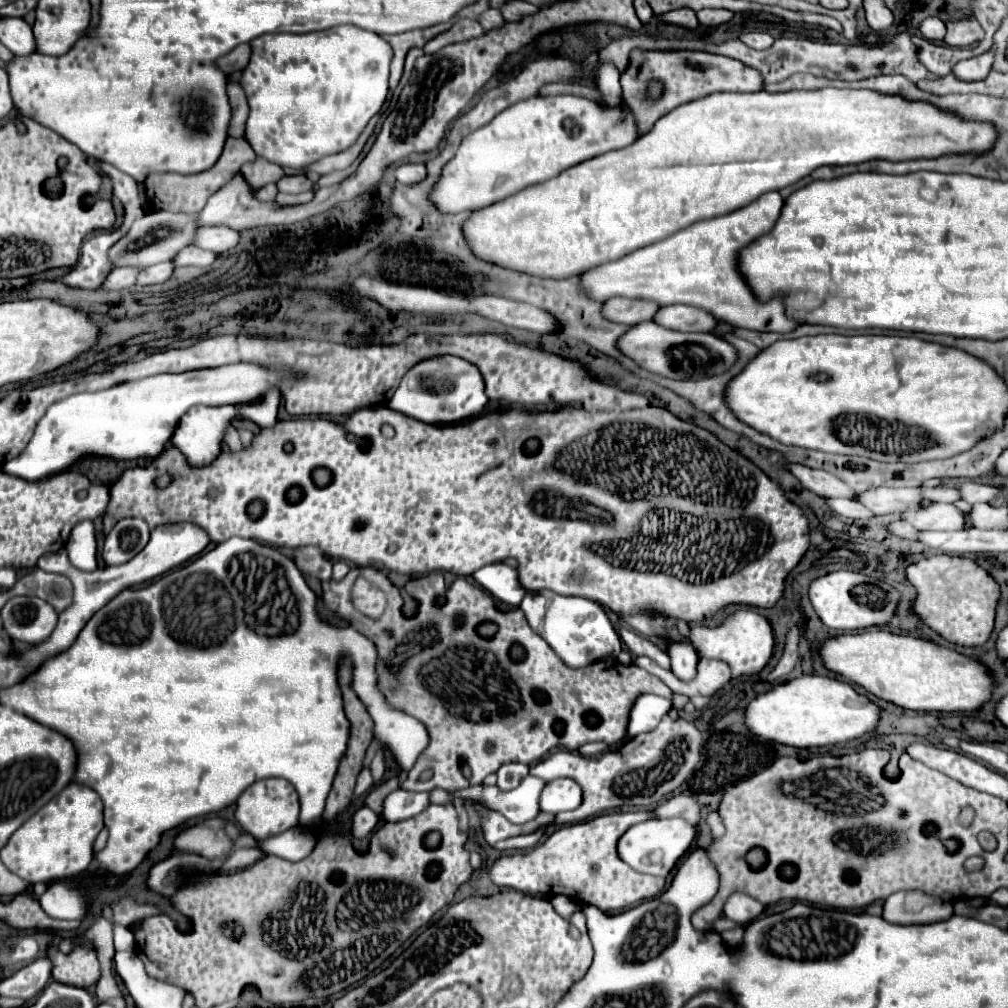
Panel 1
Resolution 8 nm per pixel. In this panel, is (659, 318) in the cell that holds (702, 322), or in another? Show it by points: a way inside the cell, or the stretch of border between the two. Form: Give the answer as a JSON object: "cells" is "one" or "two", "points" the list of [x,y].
{"cells":"one","points":[[697,326]]}

